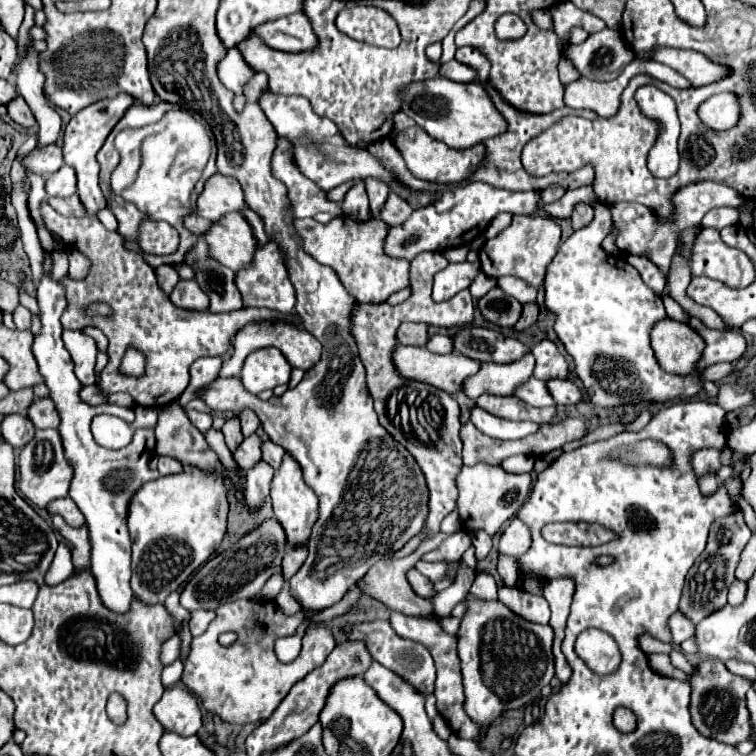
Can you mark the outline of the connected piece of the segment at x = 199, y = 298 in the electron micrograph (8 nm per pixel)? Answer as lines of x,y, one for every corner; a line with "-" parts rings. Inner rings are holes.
194,279
192,281
180,281
180,287
184,287
184,295
180,295
178,287
174,287
170,293
170,301
174,305
184,307
184,309
196,309
196,311
208,309
208,295
200,289
200,285

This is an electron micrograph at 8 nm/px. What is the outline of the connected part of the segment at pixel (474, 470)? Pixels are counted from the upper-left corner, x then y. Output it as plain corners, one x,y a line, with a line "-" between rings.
478,463
474,467
462,469
460,479
458,479
458,491
460,491
458,513
460,513
462,527
468,533
482,529
492,537
524,505
524,501
528,499
528,495
532,491
532,477
528,473
516,475
516,473
506,473
502,467

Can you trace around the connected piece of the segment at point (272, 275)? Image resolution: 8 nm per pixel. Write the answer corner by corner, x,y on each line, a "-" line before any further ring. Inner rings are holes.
268,241
264,247
260,247
254,255
254,265
250,269
238,271
236,273
236,285
240,287
244,305
248,307
266,307
272,311
282,311
282,313
292,313
296,305
296,293
294,287
288,279
288,271
284,267
282,251
278,251
278,245

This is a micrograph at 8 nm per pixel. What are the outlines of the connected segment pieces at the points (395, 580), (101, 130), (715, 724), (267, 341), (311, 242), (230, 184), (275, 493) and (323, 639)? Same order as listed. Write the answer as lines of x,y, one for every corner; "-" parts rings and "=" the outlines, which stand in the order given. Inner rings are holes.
442,532
438,533
438,535
432,539
422,542
414,553
410,553
410,555
408,555
408,557
404,557
404,559
398,559
398,561
382,559
382,561
380,561
380,565
376,563
376,567
372,567
372,571
368,571
368,575
366,575
366,577
364,577
358,585
360,585
360,587
368,593
368,595
372,595
374,599
382,601
388,609
398,611
398,613
404,613
404,615
412,615
412,617
432,617
432,619
436,619
436,621
440,623
440,627
442,627
446,633
450,633
450,635
454,635
454,637
456,637
458,627
460,627
460,619
456,619
456,617
438,617
438,615
434,613
432,601
418,597
418,595
412,591
412,587
408,585
408,579
406,579
408,569
412,569
412,567
416,565
416,561
418,561
422,555
437,549
440,543
442,543
442,541
448,536
448,534
=
118,93
116,97
100,99
100,101
92,103
92,105
88,105
88,107
84,107
66,125
66,131
64,131
64,147
62,147
64,149
64,161
78,175
78,195
80,195
80,201
84,203
84,207
88,209
88,215
96,215
102,207
106,207
106,199
104,199
104,195
100,191
100,185
98,185
100,165
96,161
96,153
100,151
100,147
104,145
108,133
120,121
120,117
126,113
126,109
130,105
132,105
132,97
128,93
=
700,661
698,663
698,673
690,677
692,685
692,703
690,703
690,713
692,713
692,723
694,727
710,739
716,739
726,745
738,745
742,741
750,739
750,715
746,709
746,691
752,687
752,681
746,677
738,677
730,673
724,663
720,661
=
264,321
264,323
250,323
248,327
244,327
244,331
240,331
240,335
236,335
234,339
234,353
230,357
224,359
222,365
222,373
220,377
232,377
232,375
240,375
242,371
242,363
248,357
248,353
264,349
264,347
278,347
280,351
284,351
286,359
292,363
292,367
302,367
304,371
308,371
312,365
318,363
320,353
322,353
322,345
320,341
310,335
304,327
294,325
294,323
284,323
284,321
=
340,215
326,225
318,223
316,219
298,219
294,225
304,239
304,249
318,263
332,267
344,289
358,303
384,303
392,293
408,287
410,261
386,255
384,241
388,235
388,225
382,219
354,221
=
220,173
212,175
204,183
204,191
196,205
196,213
210,221
220,221
224,215
242,209
246,209
246,201
240,185
236,179
228,179
=
284,455
284,463
282,463
280,471
276,471
276,475
272,479
270,497
272,497
274,517
286,533
286,545
290,545
290,547
306,545
310,539
312,525
318,519
318,497
308,485
304,485
304,479
300,475
300,465
290,455
=
238,599
220,605
214,613
216,617
208,625
208,629
200,637
192,639
180,681
202,699
206,711
232,725
266,721
276,711
280,701
288,695
292,685
304,679
312,669
320,667
336,645
332,629
310,627
302,637
300,655
292,663
282,663
274,653
274,641
294,635
298,625
304,623
304,611
284,615
276,601
-
224,631
238,633
238,639
230,647
222,647
218,643
218,635

